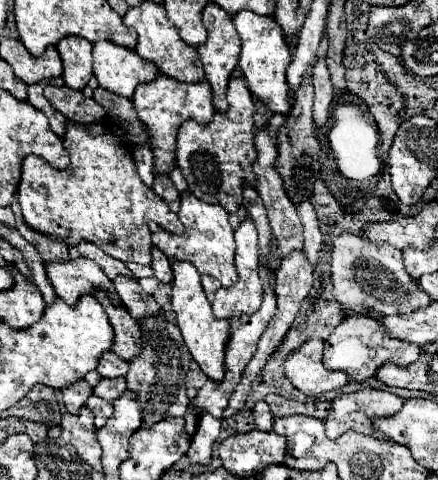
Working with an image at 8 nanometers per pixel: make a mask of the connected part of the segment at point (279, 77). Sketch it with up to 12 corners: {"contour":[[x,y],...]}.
{"contour":[[232,16],[254,98],[290,112],[290,52],[274,16]]}

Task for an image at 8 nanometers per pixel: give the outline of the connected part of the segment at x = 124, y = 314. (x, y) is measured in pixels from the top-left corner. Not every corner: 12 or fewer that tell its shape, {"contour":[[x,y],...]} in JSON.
{"contour":[[94,290],[114,328],[114,352],[124,360],[138,354],[140,328],[110,292]]}

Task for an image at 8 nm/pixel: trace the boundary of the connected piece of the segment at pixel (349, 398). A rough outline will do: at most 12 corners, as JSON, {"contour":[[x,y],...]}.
{"contour":[[386,390],[342,392],[324,420],[326,436],[344,430],[384,438],[370,426],[404,400]]}

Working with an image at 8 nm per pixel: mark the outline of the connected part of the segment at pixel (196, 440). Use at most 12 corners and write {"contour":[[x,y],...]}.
{"contour":[[200,412],[190,462],[208,464],[220,420]]}

